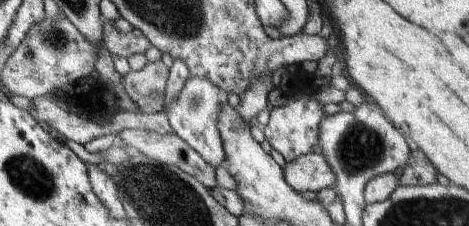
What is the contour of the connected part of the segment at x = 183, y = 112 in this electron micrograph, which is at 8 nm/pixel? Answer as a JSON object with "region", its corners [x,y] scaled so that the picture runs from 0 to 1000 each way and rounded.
{"region":[[[405,336],[382,416],[382,434],[356,478],[356,531],[365,566],[382,597],[424,690],[454,743],[475,730],[480,668],[475,664],[475,628],[467,602],[467,496],[471,496],[471,460],[484,451],[486,416],[471,407],[467,389],[446,363],[446,345],[420,345]]]}

